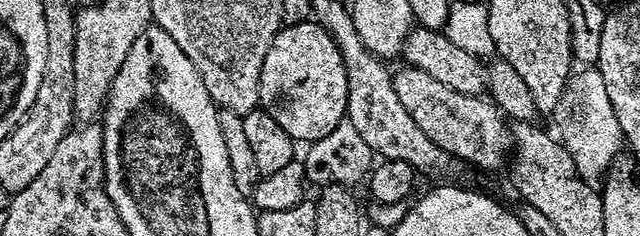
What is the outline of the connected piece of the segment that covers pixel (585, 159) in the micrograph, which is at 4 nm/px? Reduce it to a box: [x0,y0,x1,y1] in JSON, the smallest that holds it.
[568,67,624,186]

